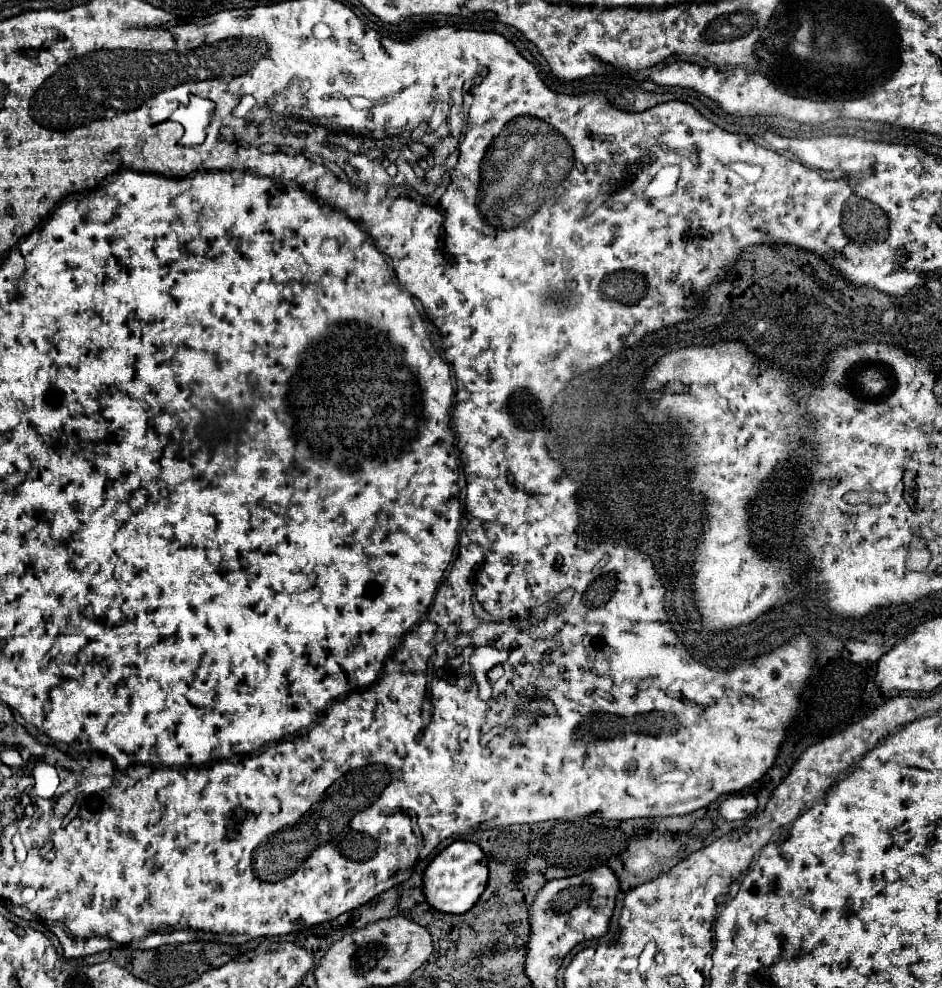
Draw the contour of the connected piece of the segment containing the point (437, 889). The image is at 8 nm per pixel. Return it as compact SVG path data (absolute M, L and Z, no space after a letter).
M458 840L454 844L450 844L446 850L442 850L424 870L424 896L426 902L438 910L438 912L446 912L446 914L464 914L468 912L476 900L480 898L480 894L486 888L486 880L488 880L488 862L484 852L480 850L478 844L474 842L464 842Z

